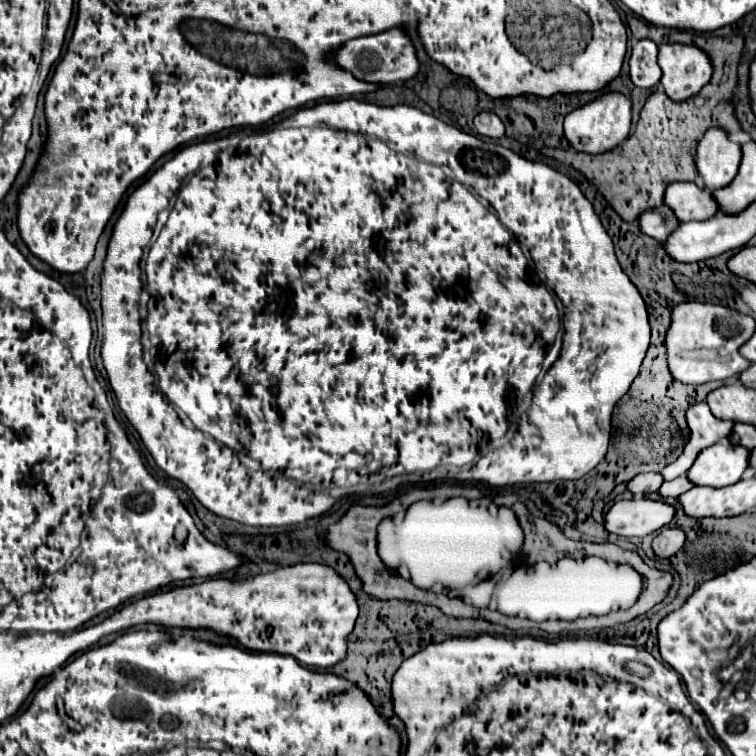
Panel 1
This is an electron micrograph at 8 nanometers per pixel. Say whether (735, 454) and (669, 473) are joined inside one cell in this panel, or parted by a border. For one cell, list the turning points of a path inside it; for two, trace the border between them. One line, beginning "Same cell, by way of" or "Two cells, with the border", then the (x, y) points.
Two cells, with the border (688, 475), (692, 466), (696, 463), (696, 458), (700, 455), (700, 452), (719, 443), (720, 440), (730, 439)

